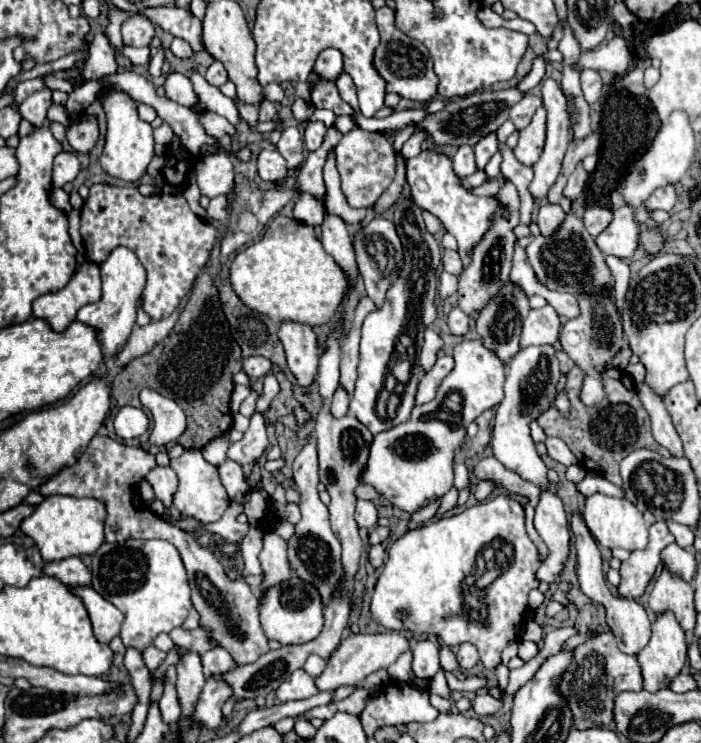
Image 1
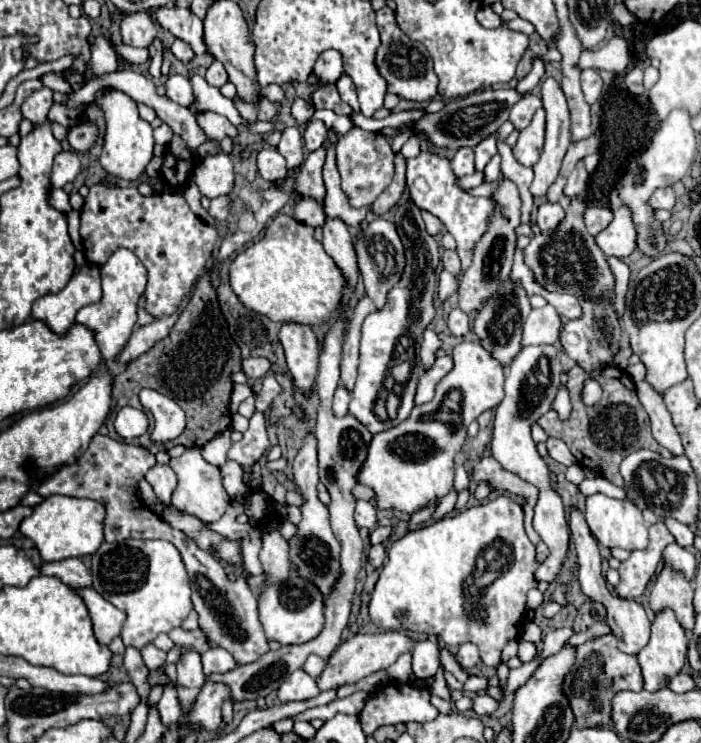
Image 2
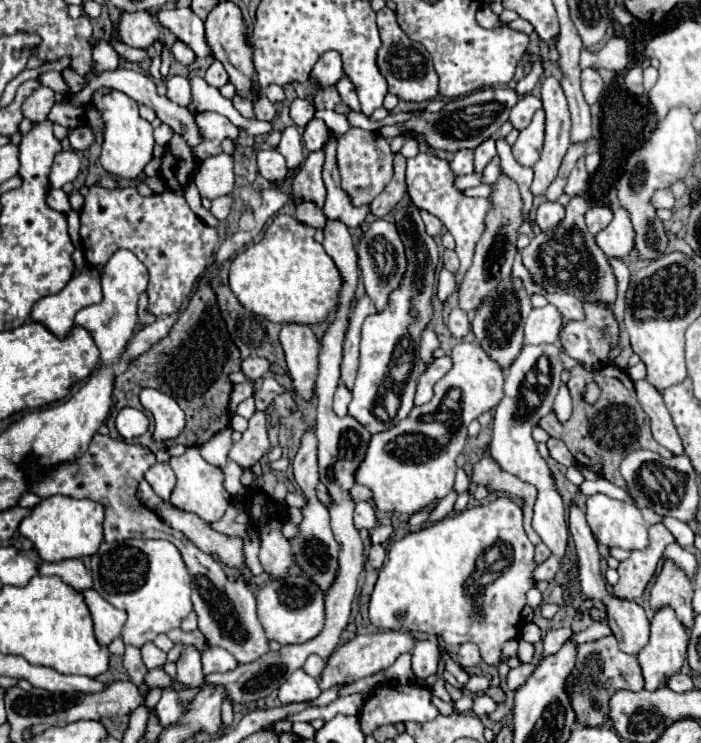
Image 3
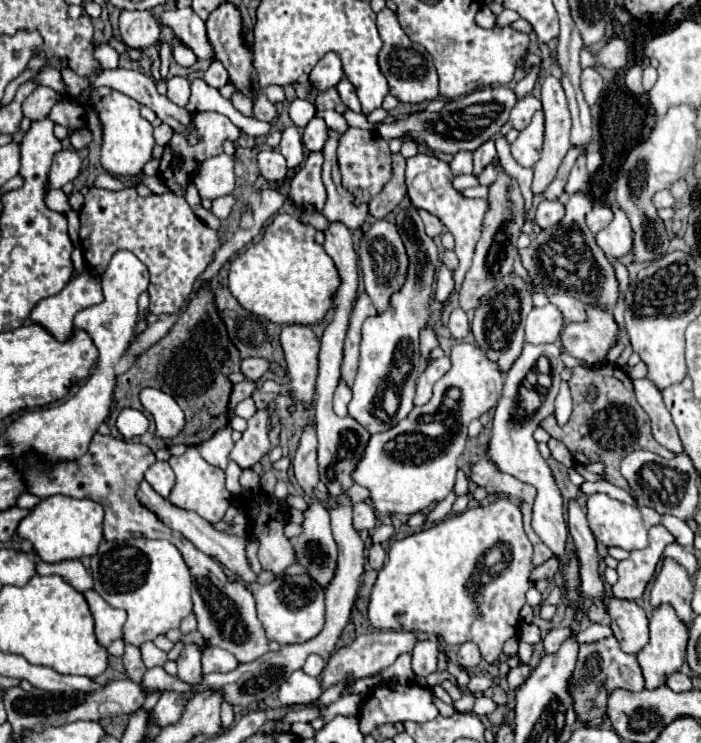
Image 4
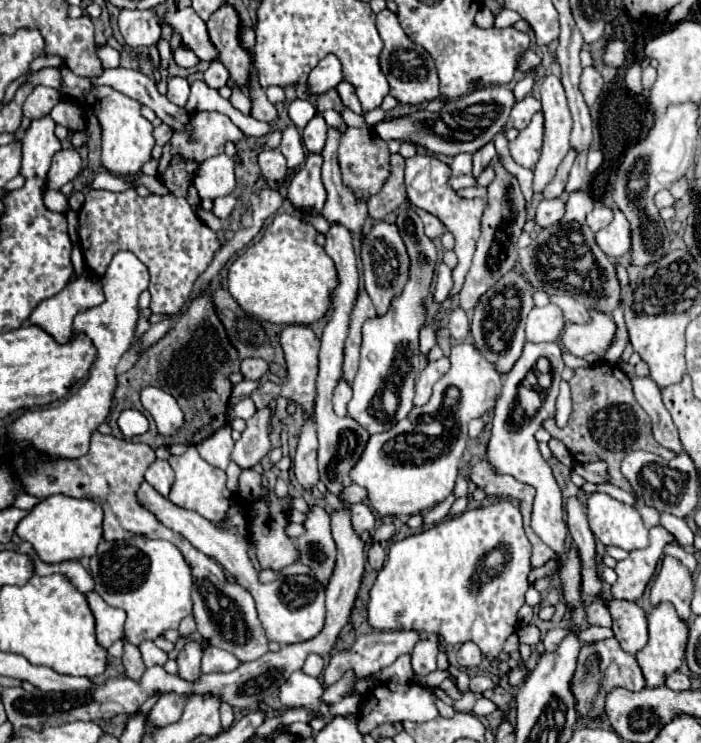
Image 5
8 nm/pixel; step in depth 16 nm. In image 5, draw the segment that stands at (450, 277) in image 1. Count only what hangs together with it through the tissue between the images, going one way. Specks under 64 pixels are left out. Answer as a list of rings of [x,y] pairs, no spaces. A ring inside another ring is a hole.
[[[440,262],[438,264],[438,276],[436,276],[436,288],[434,288],[434,302],[444,302],[448,292],[452,288],[452,278],[450,278],[450,268]]]

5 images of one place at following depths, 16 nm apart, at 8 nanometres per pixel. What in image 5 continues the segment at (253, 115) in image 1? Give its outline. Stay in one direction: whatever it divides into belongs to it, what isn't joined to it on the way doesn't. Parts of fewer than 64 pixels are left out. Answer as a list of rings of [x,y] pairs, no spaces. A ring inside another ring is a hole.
[[[228,80],[228,86],[232,88],[232,96],[230,96],[232,106],[238,108],[242,114],[250,114],[250,98],[248,98],[248,94],[244,92],[244,88],[238,86],[234,80]]]

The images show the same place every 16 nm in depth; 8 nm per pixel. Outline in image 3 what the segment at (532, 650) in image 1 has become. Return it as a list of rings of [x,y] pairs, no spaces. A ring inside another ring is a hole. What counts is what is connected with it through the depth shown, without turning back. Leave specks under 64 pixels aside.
[[[519,640],[517,656],[522,663],[529,663],[533,658],[534,652],[535,648],[532,644]]]

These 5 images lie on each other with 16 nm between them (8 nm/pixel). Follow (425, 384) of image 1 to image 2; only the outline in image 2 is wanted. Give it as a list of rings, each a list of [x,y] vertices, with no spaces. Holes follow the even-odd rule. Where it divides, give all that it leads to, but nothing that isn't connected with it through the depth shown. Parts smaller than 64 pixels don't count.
[[[442,356],[422,374],[422,378],[418,380],[418,390],[416,390],[416,400],[414,400],[416,404],[426,404],[432,400],[436,384],[452,370],[452,364],[454,362],[450,356]]]

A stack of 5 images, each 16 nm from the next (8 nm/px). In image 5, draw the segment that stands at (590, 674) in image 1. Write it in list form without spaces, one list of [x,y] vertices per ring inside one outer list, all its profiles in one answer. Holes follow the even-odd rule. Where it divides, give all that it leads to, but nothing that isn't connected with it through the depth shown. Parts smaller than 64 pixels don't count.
[[[616,638],[600,640],[594,644],[584,644],[578,656],[578,666],[572,680],[572,692],[576,696],[576,708],[582,718],[588,720],[600,720],[604,714],[604,692],[610,692],[612,688],[626,688],[626,690],[642,690],[644,688],[644,676],[640,666],[636,664],[636,658],[628,652],[624,652]]]

